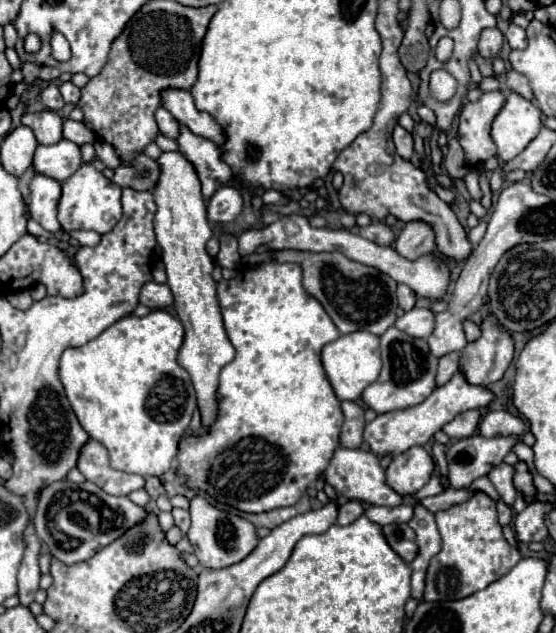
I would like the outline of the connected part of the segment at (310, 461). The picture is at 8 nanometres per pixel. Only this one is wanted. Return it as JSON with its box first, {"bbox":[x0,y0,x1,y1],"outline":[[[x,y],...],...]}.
{"bbox":[175,260,343,514],"outline":[[[271,260],[271,262],[259,264],[257,268],[245,268],[233,280],[221,280],[217,284],[217,296],[219,296],[219,306],[221,306],[227,336],[229,336],[231,344],[235,346],[237,354],[219,374],[219,386],[217,386],[217,408],[219,408],[219,412],[217,412],[217,418],[213,420],[209,430],[201,432],[197,436],[185,434],[179,442],[179,452],[175,456],[177,476],[183,480],[183,484],[189,490],[201,490],[201,492],[209,494],[211,498],[215,498],[217,502],[233,506],[241,512],[259,514],[259,512],[269,512],[273,508],[293,506],[301,498],[301,494],[307,490],[307,486],[311,482],[315,482],[319,474],[323,474],[323,470],[327,468],[335,448],[339,446],[339,432],[341,432],[341,424],[343,424],[343,414],[341,414],[339,398],[335,396],[335,392],[333,392],[333,388],[331,388],[331,384],[325,376],[325,370],[321,366],[321,348],[327,342],[337,340],[339,330],[335,328],[335,324],[331,322],[331,318],[327,316],[323,306],[303,290],[299,264],[279,264],[279,262]]]}

